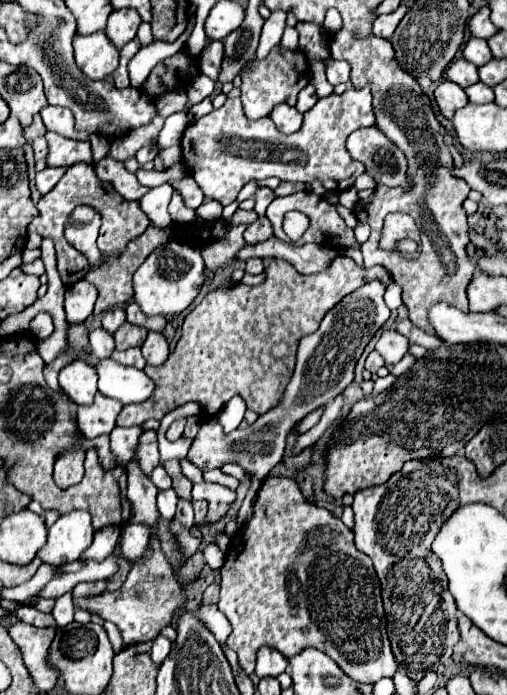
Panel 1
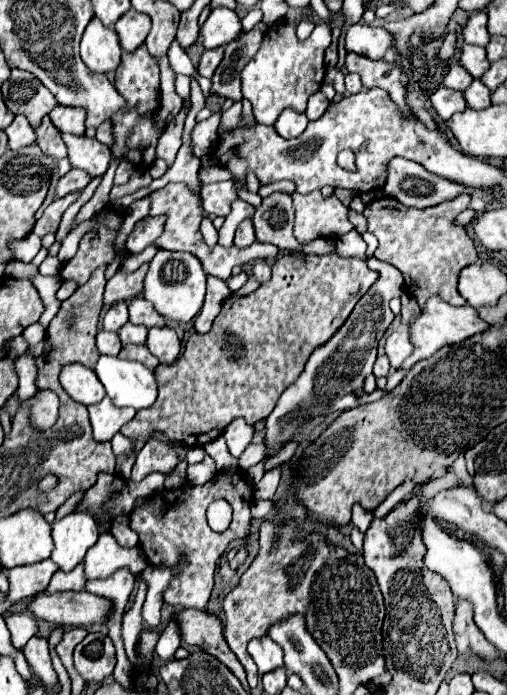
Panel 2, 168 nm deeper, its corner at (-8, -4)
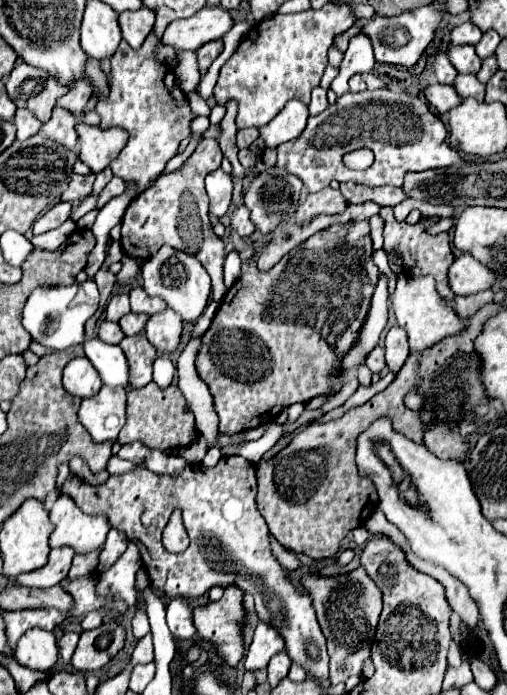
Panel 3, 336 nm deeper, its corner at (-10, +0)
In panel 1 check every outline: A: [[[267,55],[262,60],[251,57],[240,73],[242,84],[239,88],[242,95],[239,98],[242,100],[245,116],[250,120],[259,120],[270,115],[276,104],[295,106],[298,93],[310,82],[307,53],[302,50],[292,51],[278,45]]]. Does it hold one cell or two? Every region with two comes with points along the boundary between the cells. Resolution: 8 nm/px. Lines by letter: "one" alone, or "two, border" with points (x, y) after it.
A: one

